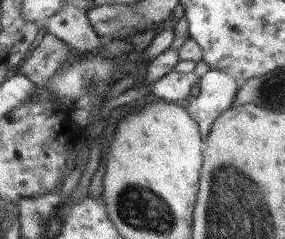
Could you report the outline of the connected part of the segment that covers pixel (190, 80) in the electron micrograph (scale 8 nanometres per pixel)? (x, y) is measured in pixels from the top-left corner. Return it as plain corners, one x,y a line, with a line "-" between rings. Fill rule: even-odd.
172,70
150,85
151,94
155,99
178,103
190,95
191,89
200,83
200,79
193,72
178,73
178,71

